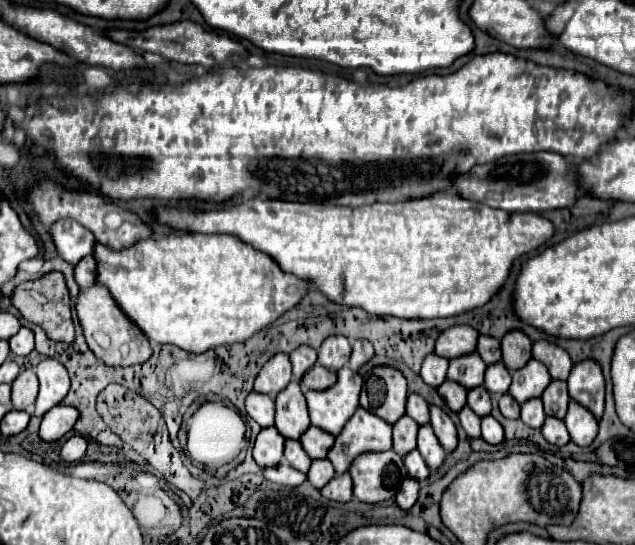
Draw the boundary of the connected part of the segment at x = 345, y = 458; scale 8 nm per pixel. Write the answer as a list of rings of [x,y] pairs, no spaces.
[[[358,407],[358,411],[344,425],[336,437],[334,447],[328,453],[336,473],[346,473],[350,463],[366,451],[388,451],[392,449],[392,425]]]

